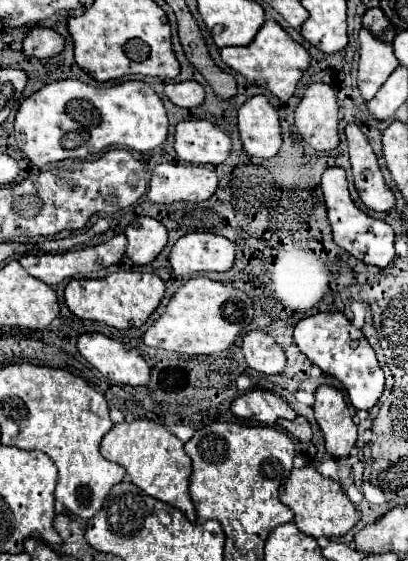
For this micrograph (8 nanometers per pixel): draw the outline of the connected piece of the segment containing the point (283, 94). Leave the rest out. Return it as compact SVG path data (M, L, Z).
M266 21L256 33L254 41L246 47L224 47L220 51L220 57L230 69L238 71L248 83L268 89L282 103L286 103L294 95L294 89L302 73L310 65L308 51L302 45L298 45L276 21Z

